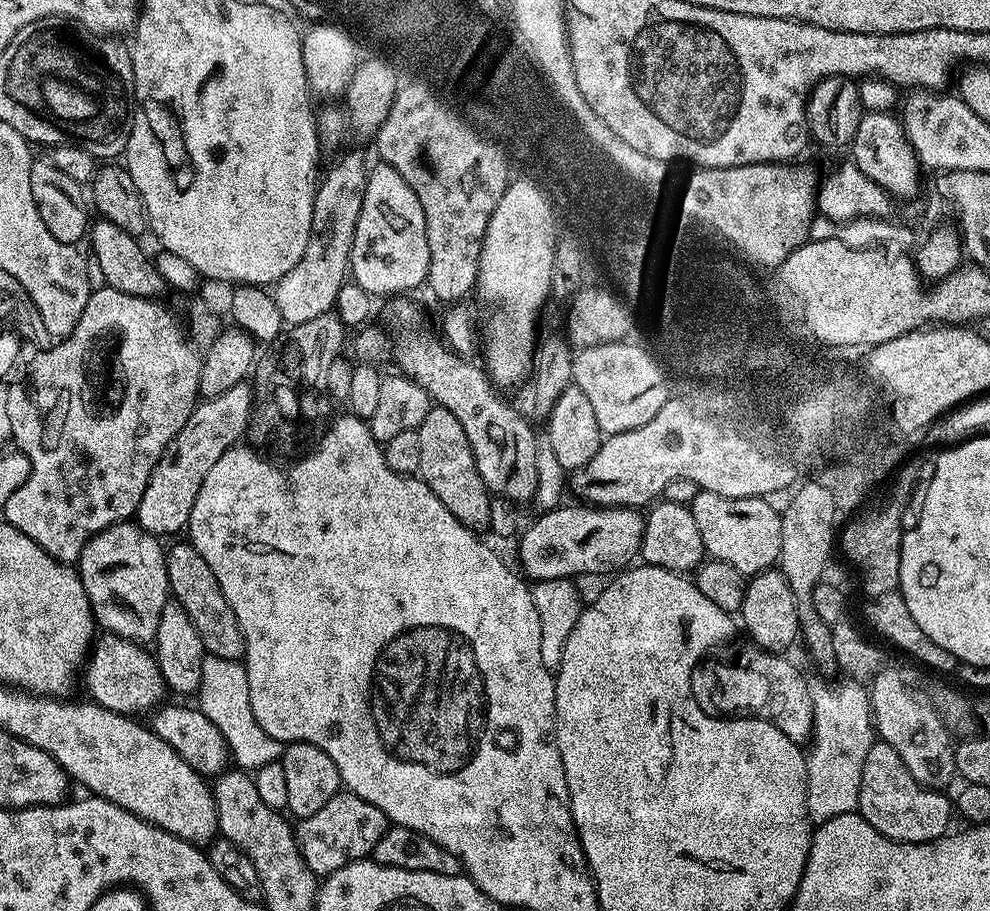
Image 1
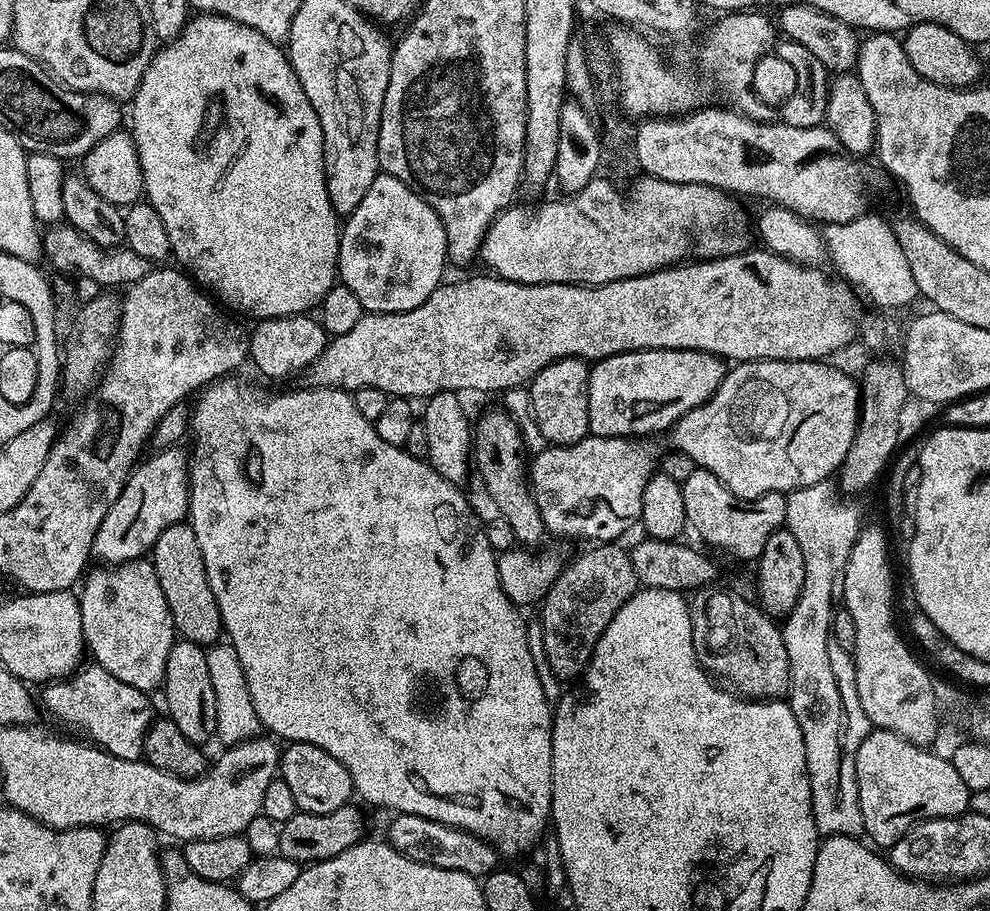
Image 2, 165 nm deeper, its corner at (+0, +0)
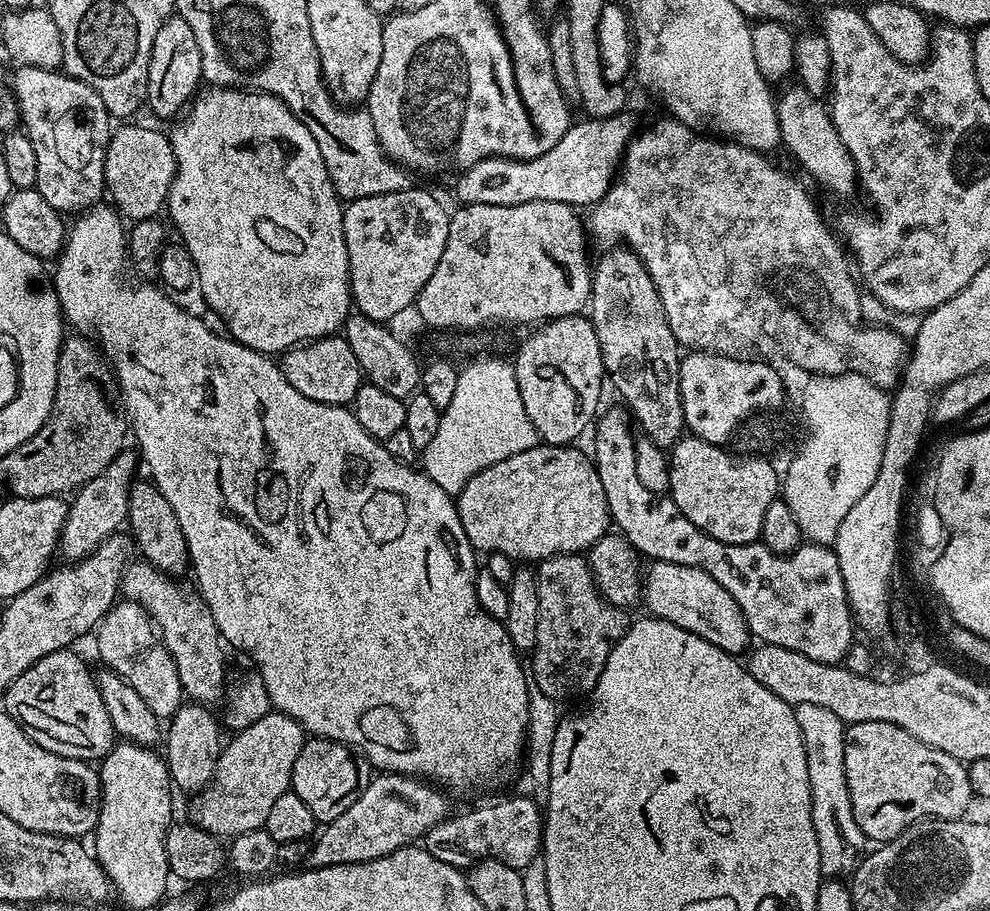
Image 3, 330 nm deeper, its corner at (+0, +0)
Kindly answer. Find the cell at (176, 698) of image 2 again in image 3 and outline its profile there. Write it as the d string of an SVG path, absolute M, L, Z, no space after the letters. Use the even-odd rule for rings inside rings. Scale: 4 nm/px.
M184 702L167 721L162 755L168 766L171 783L179 791L181 788L184 792L199 794L212 780L222 747L222 739L220 740L222 724L217 717L217 721L212 717L212 712L211 707L195 702Z

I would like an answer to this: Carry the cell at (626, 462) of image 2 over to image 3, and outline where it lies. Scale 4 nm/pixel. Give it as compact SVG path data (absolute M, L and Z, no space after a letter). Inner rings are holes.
M538 442L530 450L522 450L522 454L494 462L494 466L474 474L474 478L466 482L455 502L462 530L466 530L466 538L470 538L477 553L506 554L517 562L541 562L564 553L583 553L610 528L602 478L598 478L595 463L589 457L587 460L576 446Z

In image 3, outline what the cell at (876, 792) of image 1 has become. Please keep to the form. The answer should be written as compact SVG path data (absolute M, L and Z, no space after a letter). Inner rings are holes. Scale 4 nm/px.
M858 722L847 725L844 733L846 750L846 786L850 790L850 802L854 818L869 841L887 842L902 834L917 820L935 818L954 820L965 815L968 803L974 800L967 767L942 750L918 742L914 734L906 734L890 722Z

